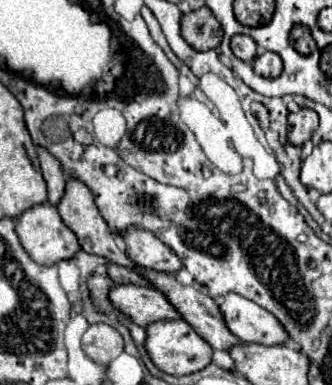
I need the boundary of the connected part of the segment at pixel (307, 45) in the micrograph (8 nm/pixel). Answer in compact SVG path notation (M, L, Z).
M294 27L290 33L292 45L300 55L310 55L312 51L316 51L316 41L312 39L310 31L306 27Z

